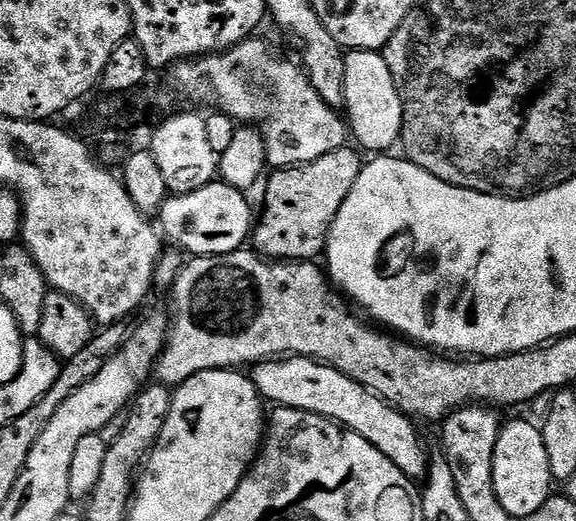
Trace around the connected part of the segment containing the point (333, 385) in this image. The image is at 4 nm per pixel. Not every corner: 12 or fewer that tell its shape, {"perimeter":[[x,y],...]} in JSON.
{"perimeter":[[317,359],[255,364],[269,404],[366,437],[409,479],[427,476],[417,424]]}

